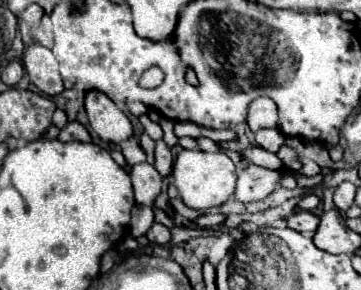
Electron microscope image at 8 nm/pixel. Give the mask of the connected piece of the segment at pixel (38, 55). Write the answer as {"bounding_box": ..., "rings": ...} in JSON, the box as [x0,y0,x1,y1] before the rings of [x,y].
{"bounding_box":[22,44,64,96],"rings":[[[42,44],[26,46],[22,64],[26,68],[30,82],[38,86],[44,94],[56,96],[64,90],[62,76],[58,72],[58,60],[54,58],[50,48],[44,48]]]}

